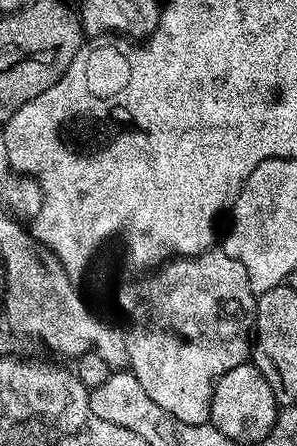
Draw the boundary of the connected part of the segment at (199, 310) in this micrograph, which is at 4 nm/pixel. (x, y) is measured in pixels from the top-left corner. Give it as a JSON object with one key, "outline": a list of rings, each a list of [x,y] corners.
{"outline":[[[211,247],[205,253],[198,253],[194,257],[180,257],[172,261],[167,261],[165,265],[147,272],[139,281],[130,281],[118,293],[118,305],[122,308],[122,313],[126,316],[126,325],[124,324],[124,336],[126,338],[126,347],[128,349],[128,359],[130,360],[129,372],[140,379],[140,387],[144,387],[145,393],[155,401],[168,415],[180,419],[184,423],[193,425],[204,425],[210,420],[210,400],[214,394],[214,384],[232,367],[240,367],[247,364],[248,358],[252,353],[252,330],[254,327],[254,314],[256,312],[256,294],[250,288],[250,281],[246,277],[244,267],[236,263],[236,259],[229,257],[220,247]]]}

